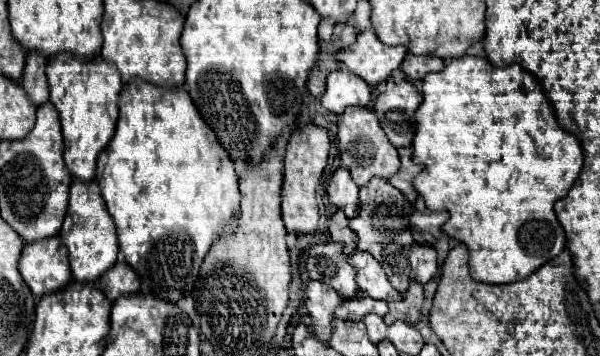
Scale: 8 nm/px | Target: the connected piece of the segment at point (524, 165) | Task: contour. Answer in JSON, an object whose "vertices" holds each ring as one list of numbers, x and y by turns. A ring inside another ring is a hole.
{"vertices":[[464,55,452,59,444,71,428,73,424,77,422,95,424,101,416,111,412,159,424,165,424,169,412,185,428,209,444,209,450,213,442,231,468,247,472,279,490,285,522,281,560,255,566,237,554,215,554,203,562,199,578,179,582,147,572,133,560,129,540,83,520,65,494,67,486,57]]}

